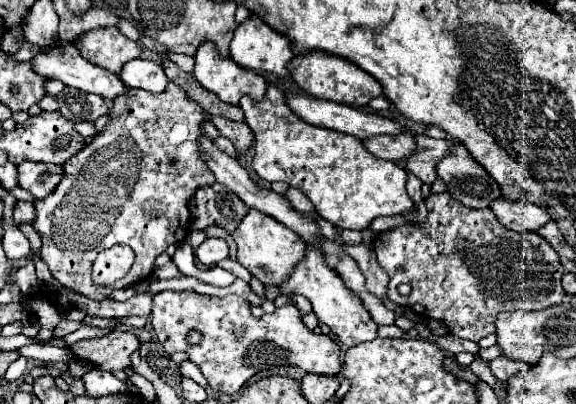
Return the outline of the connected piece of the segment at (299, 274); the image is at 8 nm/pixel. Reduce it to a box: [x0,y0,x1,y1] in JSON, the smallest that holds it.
[282,246,378,346]

